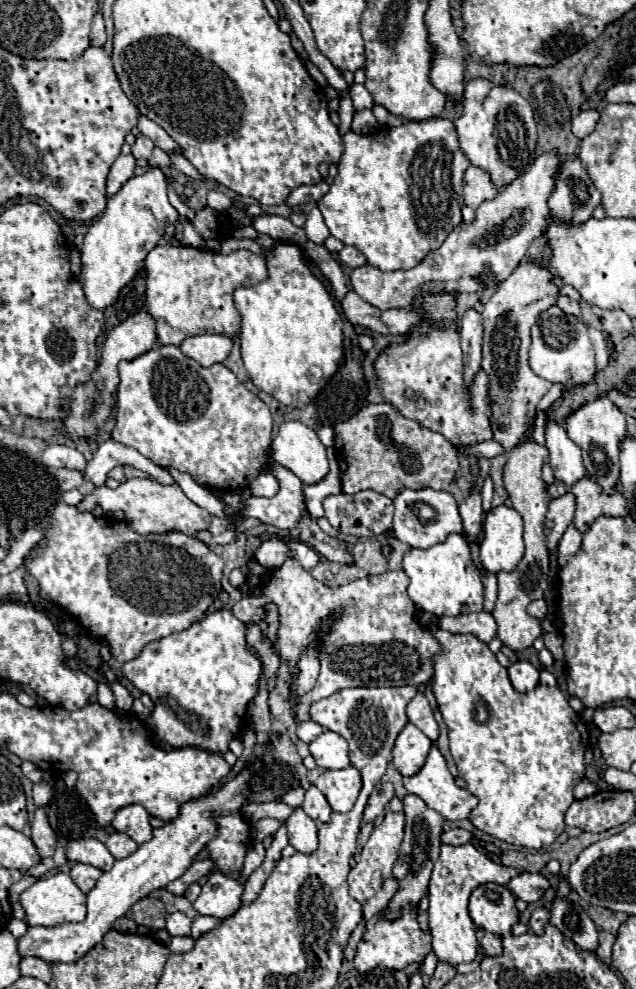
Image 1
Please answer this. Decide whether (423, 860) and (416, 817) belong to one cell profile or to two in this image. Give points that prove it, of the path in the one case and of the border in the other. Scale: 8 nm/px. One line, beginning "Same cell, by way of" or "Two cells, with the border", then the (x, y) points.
Same cell, by way of (422, 839)

